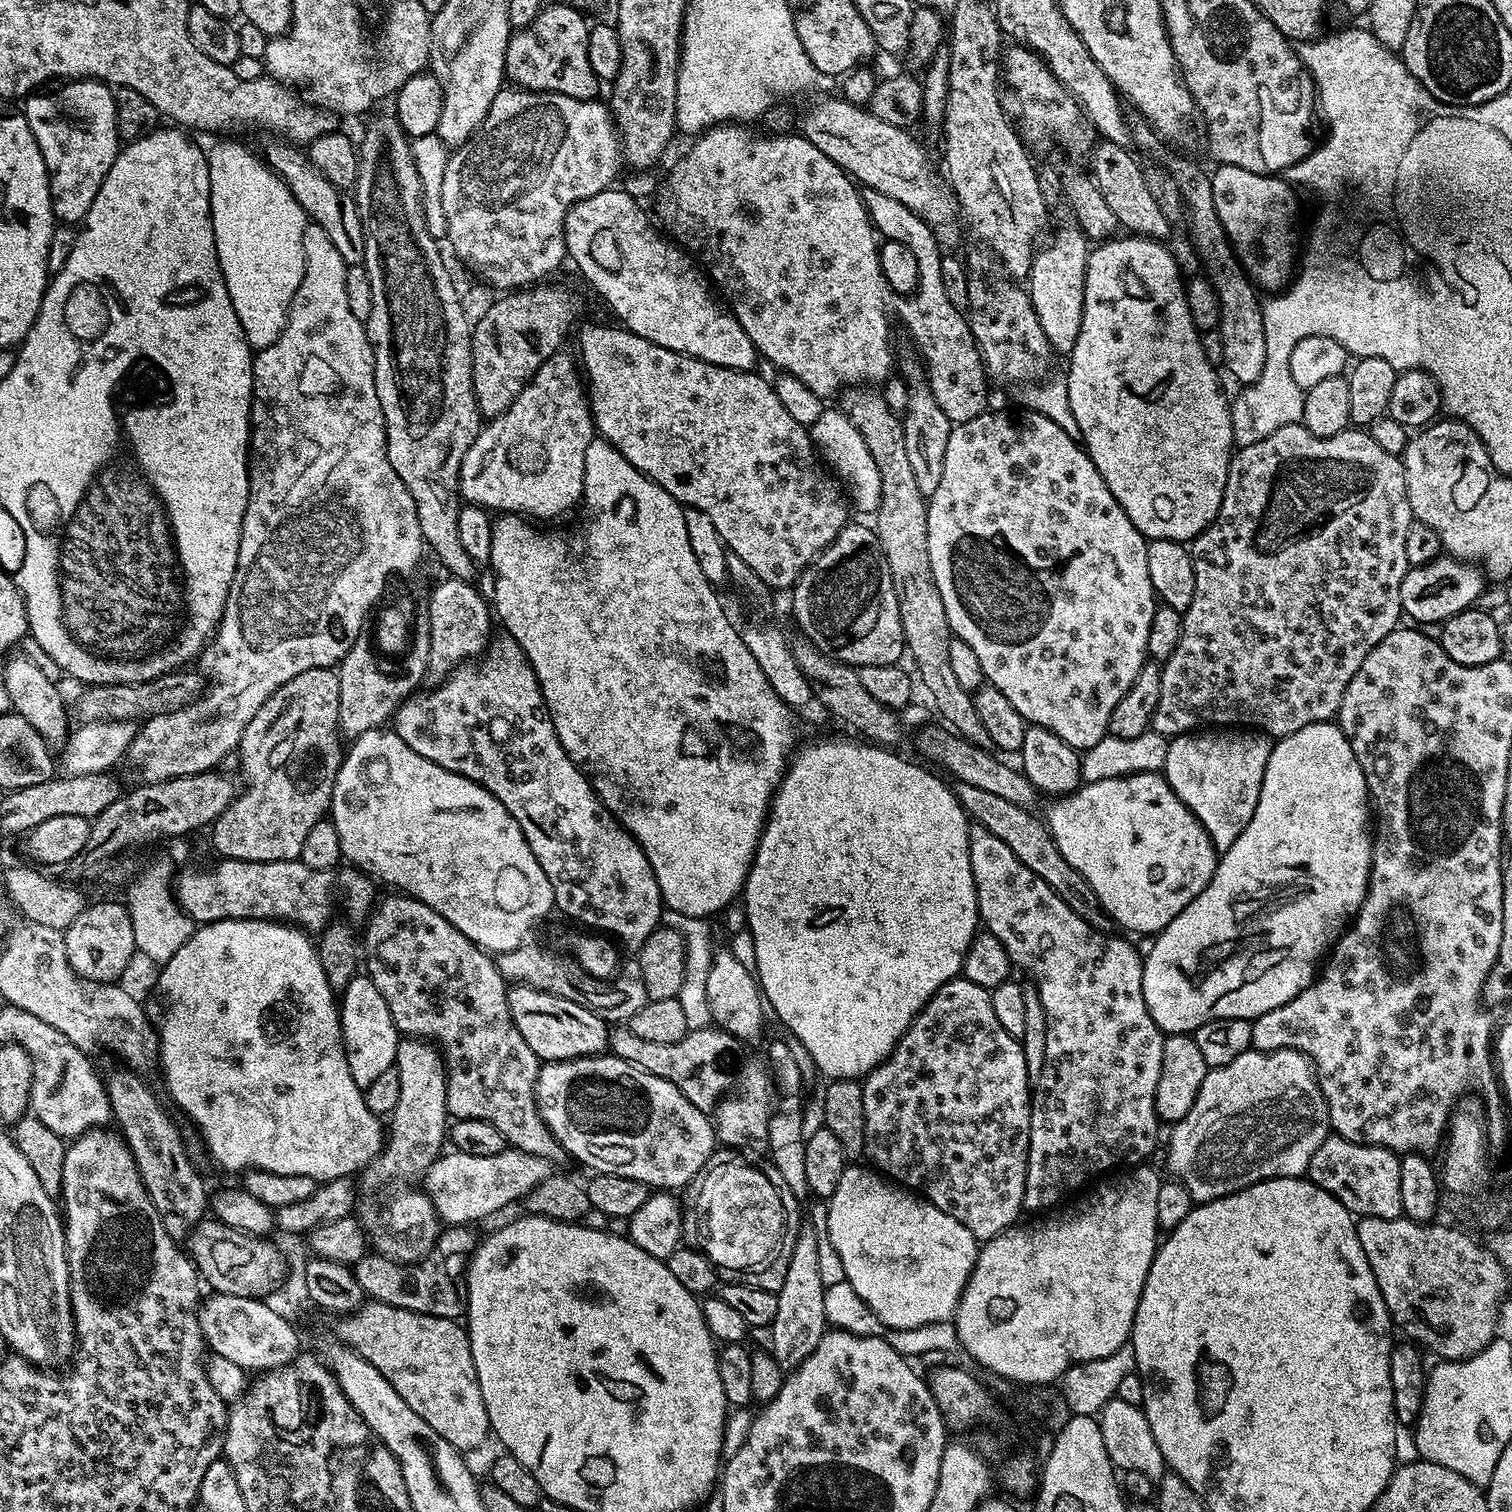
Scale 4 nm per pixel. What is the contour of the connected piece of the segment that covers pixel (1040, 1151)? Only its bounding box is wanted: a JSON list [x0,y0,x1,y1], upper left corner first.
[968,823,1165,1210]

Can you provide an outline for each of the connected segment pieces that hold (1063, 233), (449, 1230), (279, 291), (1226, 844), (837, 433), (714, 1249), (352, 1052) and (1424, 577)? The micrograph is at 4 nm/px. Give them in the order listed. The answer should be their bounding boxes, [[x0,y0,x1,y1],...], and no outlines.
[[1026,222,1090,354],[350,1226,478,1320],[207,138,309,350],[1162,730,1273,854],[810,406,882,513],[698,1162,786,1271],[339,974,402,1090],[1400,554,1486,626]]

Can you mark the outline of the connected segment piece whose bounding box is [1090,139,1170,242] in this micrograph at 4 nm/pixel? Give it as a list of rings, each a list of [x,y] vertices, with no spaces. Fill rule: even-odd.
[[[1101,139],[1100,145],[1092,152],[1092,180],[1102,190],[1102,198],[1106,198],[1110,210],[1114,210],[1114,218],[1121,229],[1129,233],[1146,236],[1150,240],[1167,241],[1170,222],[1158,210],[1158,202],[1150,194],[1150,186],[1146,186],[1144,168],[1128,153],[1129,149],[1122,144],[1115,144]]]

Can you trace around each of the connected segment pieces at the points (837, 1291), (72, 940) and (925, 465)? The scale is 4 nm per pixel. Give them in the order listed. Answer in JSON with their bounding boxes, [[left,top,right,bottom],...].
[[824,1278,960,1358],[63,900,137,984],[898,351,953,498]]

